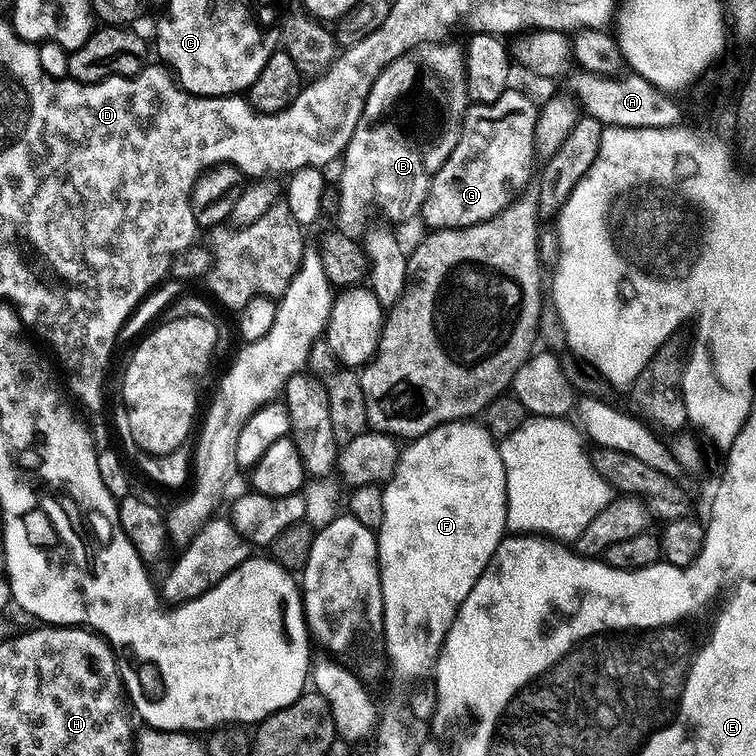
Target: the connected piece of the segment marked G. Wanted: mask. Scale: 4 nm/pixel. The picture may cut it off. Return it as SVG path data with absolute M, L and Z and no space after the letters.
M509 90L489 104L472 104L464 113L464 121L460 127L458 146L446 158L439 170L432 176L428 185L428 196L418 213L419 219L424 219L429 229L465 228L480 224L497 216L503 208L508 207L521 192L529 187L528 179L533 179L532 163L538 160L536 155L536 117L537 101L532 101L524 92Z

